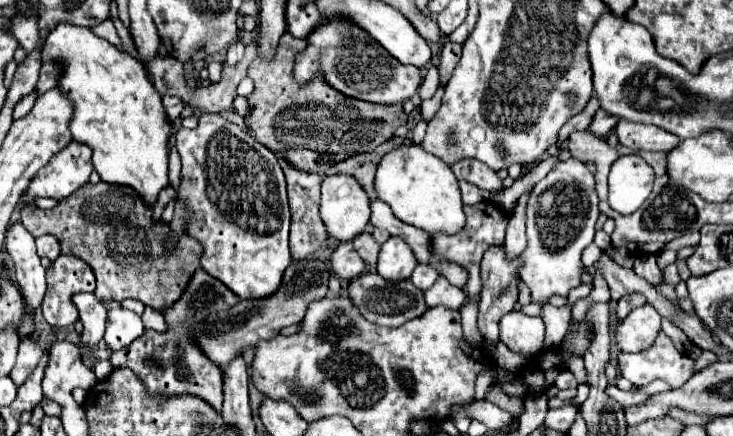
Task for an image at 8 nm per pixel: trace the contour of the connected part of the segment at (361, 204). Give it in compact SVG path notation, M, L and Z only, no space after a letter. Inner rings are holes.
M330 175L322 183L322 201L320 201L320 219L326 227L326 233L338 241L352 241L358 237L370 221L370 201L364 189L350 175Z

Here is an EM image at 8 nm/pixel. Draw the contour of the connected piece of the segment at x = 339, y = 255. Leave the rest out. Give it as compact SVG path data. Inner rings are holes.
M342 243L334 249L332 257L330 257L330 265L332 265L332 273L338 277L338 279L344 279L344 281L352 281L354 277L362 275L366 265L364 261L360 259L360 255L354 251L352 243Z

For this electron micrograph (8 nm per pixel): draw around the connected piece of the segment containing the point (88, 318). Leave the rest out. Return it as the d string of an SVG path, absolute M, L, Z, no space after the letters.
M78 293L74 297L74 303L80 313L80 321L84 325L84 331L80 335L80 347L86 357L92 357L96 345L104 337L104 325L106 325L106 307L102 301L94 297L94 293Z

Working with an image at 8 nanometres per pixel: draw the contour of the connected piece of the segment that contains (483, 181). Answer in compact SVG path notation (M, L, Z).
M478 159L456 161L452 165L452 171L454 171L456 179L464 179L480 189L486 189L486 191L502 189L502 181L496 177L496 173L488 165L482 165L482 161L478 161Z

